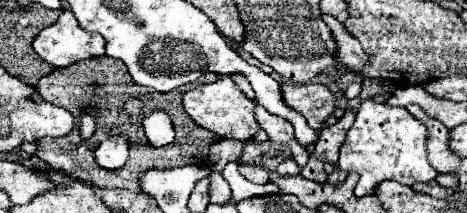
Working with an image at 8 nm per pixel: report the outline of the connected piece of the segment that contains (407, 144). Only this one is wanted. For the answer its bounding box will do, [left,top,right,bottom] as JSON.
[340,96,436,196]

